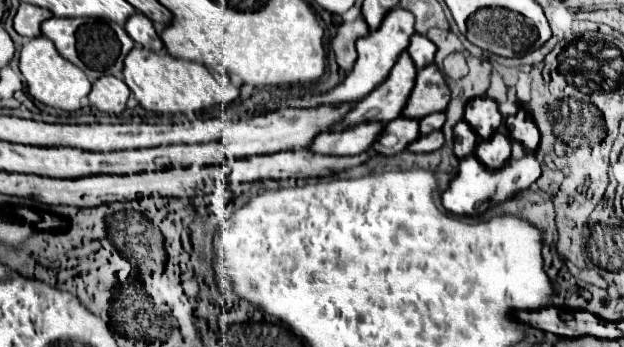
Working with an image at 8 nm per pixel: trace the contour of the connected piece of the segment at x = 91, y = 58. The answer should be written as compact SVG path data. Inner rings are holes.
M52 17L42 23L42 35L46 35L58 49L58 53L80 67L90 81L96 81L102 75L116 75L122 77L124 57L134 47L132 37L114 21L108 19L86 19L86 17Z

